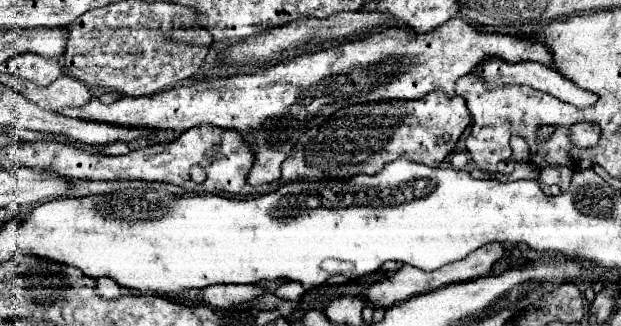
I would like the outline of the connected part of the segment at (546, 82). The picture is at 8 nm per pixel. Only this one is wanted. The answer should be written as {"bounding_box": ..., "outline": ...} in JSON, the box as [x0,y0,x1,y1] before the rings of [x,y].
{"bounding_box":[472,58,598,108],"outline":[[[488,58],[488,62],[484,62],[484,66],[480,66],[480,70],[474,70],[472,74],[476,74],[478,78],[484,78],[484,84],[488,86],[488,90],[508,86],[508,84],[524,84],[524,86],[548,92],[548,94],[552,94],[552,96],[556,96],[568,104],[574,104],[578,108],[592,106],[598,100],[596,94],[592,94],[588,90],[580,90],[576,84],[572,84],[570,80],[560,76],[556,70],[552,70],[544,64],[538,64],[538,62],[516,62],[516,64],[512,64],[512,62],[500,62],[500,58]]]}

